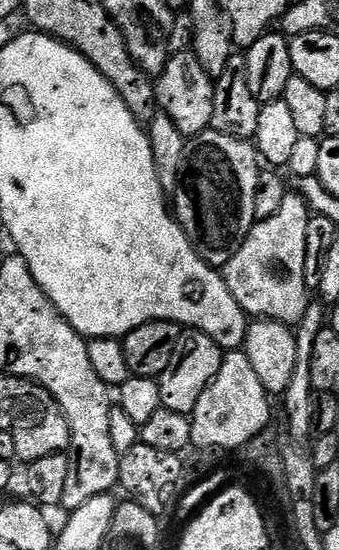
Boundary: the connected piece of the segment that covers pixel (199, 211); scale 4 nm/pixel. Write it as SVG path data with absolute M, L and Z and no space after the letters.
M209 130L191 136L186 141L182 161L176 166L178 181L174 184L172 215L184 230L192 250L196 250L198 257L215 270L225 268L238 245L246 239L248 229L255 223L254 195L258 189L259 171L260 160L253 143Z

